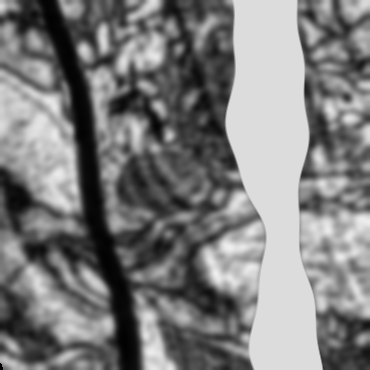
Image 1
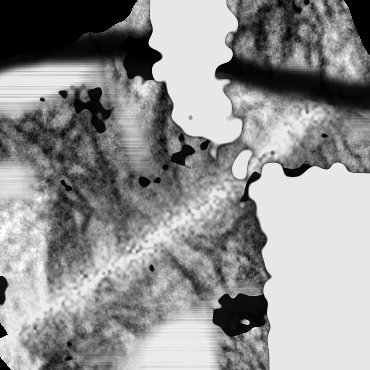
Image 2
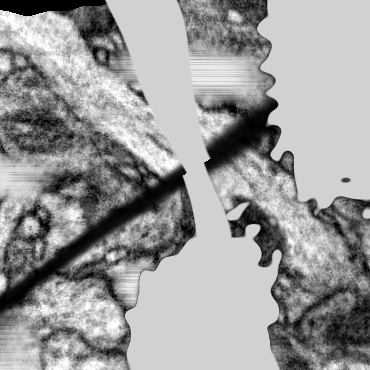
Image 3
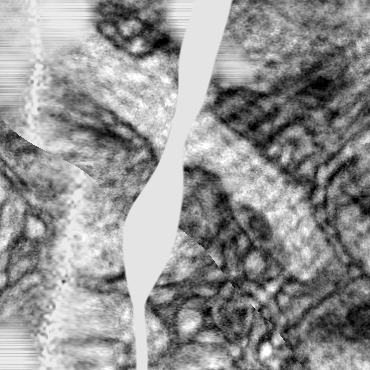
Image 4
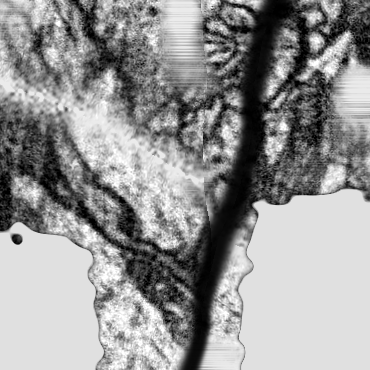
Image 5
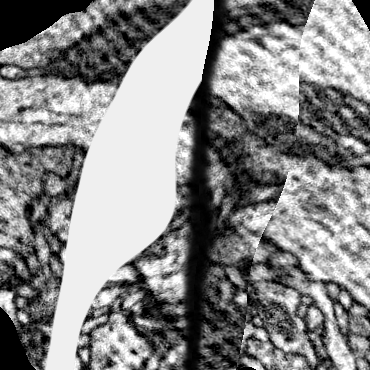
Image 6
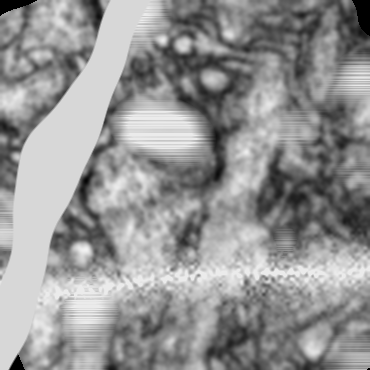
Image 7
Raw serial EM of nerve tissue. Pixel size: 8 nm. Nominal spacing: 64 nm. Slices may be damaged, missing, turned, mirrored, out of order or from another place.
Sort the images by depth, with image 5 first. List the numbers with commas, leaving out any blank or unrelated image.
5, 6, 1, 2, 7, 4, 3

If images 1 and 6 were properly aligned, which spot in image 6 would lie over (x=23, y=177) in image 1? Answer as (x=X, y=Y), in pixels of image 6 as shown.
(x=59, y=90)

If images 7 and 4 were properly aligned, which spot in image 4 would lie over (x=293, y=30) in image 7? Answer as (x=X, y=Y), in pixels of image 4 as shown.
(x=337, y=270)

